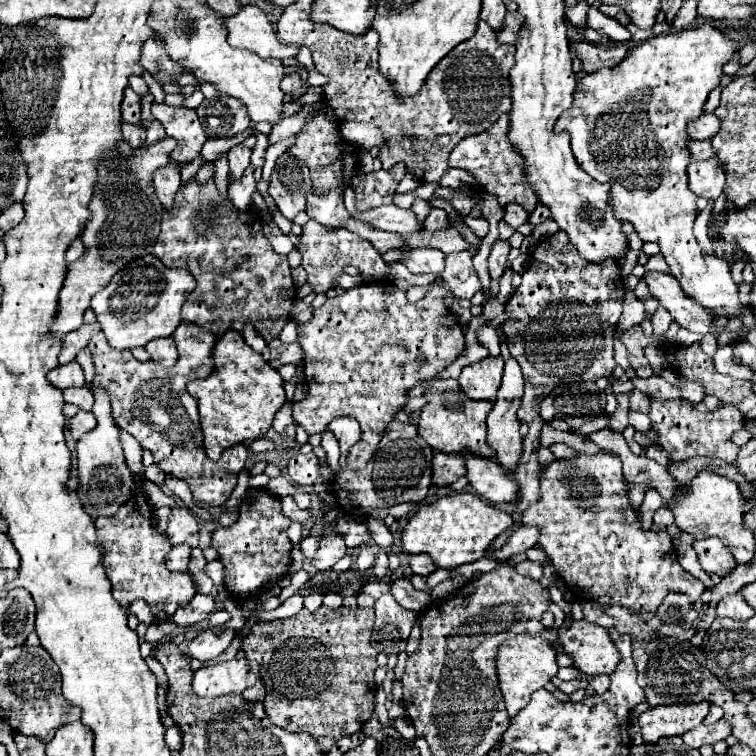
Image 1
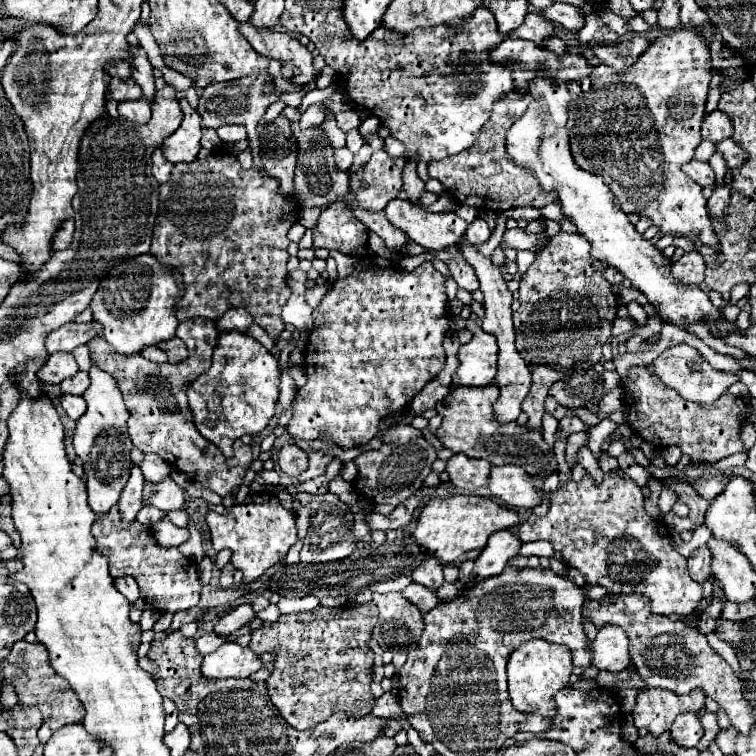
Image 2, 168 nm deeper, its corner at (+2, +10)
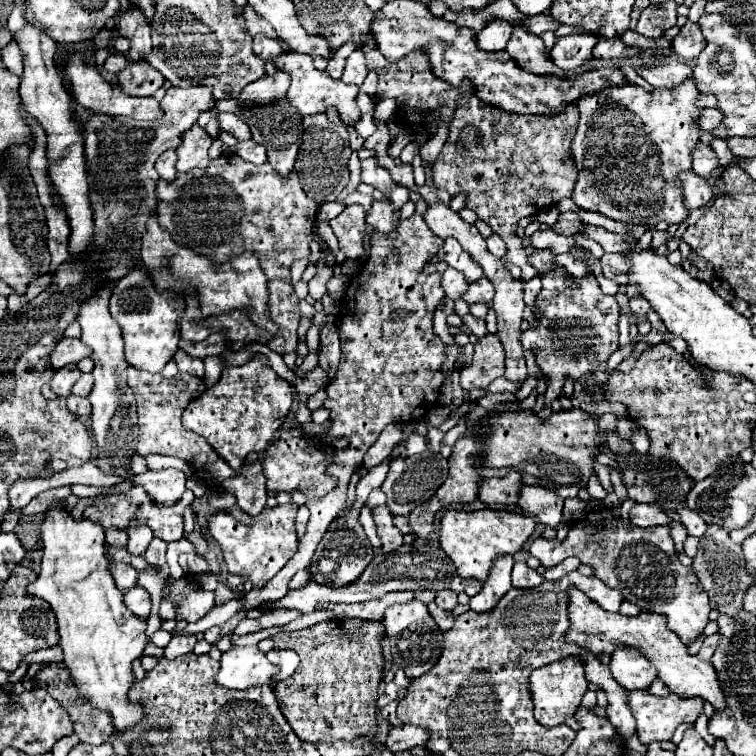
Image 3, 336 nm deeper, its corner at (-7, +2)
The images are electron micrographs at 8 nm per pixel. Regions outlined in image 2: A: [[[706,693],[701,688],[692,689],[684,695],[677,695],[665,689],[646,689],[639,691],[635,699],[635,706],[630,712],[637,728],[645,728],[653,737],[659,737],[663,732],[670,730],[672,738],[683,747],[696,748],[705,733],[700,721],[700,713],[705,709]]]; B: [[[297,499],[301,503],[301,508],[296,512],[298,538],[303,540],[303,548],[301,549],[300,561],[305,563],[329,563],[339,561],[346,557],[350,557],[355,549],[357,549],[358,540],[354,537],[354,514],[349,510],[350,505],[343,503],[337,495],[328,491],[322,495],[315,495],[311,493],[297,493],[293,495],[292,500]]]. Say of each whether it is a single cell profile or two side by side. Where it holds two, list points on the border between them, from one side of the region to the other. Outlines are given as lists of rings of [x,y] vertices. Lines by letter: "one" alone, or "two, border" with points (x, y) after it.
A: two, border (698, 715), (692, 711), (682, 712), (670, 725), (670, 729)
B: two, border (301, 506), (306, 506), (309, 509), (309, 523), (302, 539)

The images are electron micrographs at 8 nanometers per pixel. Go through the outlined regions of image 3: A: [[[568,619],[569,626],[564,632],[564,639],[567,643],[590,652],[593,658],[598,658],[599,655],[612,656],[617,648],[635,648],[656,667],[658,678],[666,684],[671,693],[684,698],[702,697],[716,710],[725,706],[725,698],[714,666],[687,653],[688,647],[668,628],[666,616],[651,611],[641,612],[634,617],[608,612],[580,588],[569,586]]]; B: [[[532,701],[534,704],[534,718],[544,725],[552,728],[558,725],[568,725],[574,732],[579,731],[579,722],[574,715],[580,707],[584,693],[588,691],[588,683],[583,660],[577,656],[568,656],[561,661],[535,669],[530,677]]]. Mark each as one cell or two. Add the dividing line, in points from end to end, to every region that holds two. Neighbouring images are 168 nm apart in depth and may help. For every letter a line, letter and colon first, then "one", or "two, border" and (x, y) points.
A: one
B: one

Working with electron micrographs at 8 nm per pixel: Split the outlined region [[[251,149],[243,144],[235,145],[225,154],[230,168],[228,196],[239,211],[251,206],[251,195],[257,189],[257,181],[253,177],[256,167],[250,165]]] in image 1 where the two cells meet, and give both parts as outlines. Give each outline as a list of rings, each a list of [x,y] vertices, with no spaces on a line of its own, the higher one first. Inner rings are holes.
[[[243,144],[235,145],[225,154],[230,168],[229,181],[237,182],[244,175],[245,169],[250,167],[251,149],[244,147]]]
[[[250,165],[245,169],[244,175],[237,182],[228,182],[228,196],[239,211],[245,211],[251,206],[251,195],[257,189],[257,181],[253,177],[256,167]]]

